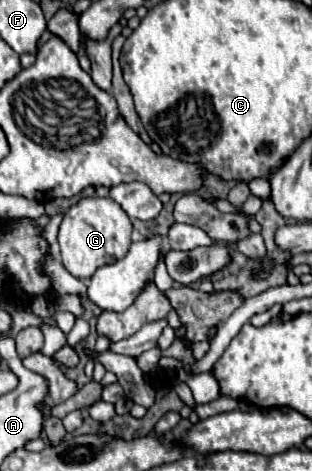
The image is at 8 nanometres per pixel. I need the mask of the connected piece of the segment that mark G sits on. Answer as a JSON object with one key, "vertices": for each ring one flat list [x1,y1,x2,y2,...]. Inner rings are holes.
{"vertices":[[86,197,72,205,68,213,64,215,58,231,58,243,60,243,60,253,62,253,62,263,64,267,80,279,88,279,94,275,98,267,104,267,106,263,116,263,126,255,130,249,130,233,132,233,132,223,128,215,122,211,118,203,110,197]]}

